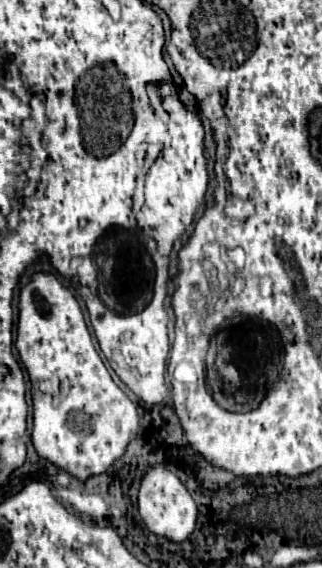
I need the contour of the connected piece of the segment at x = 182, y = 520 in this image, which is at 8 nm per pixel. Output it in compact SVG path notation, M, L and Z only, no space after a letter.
M155 465L141 481L141 489L139 489L139 513L145 521L145 527L161 537L167 537L171 541L185 541L197 525L197 517L199 517L199 509L197 503L193 501L193 497L189 495L189 491L185 489L185 485L163 465Z

